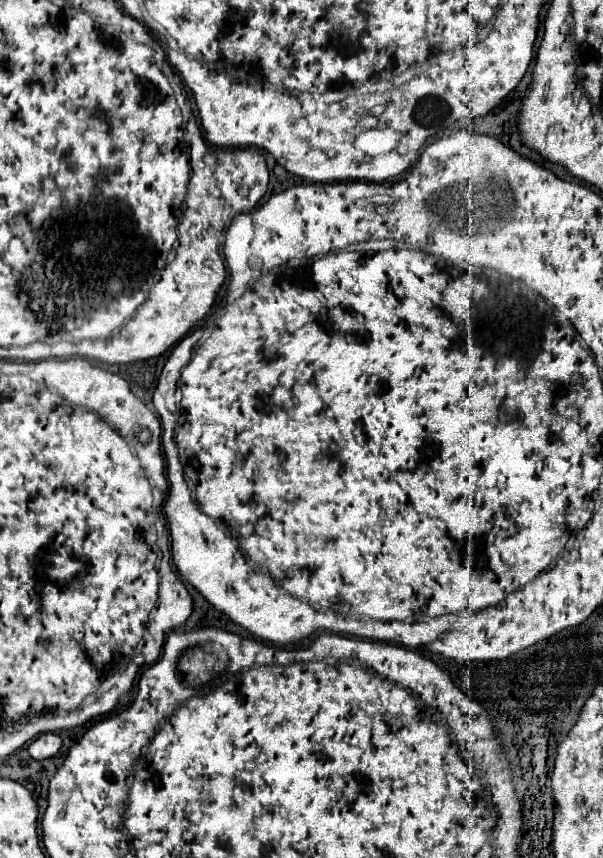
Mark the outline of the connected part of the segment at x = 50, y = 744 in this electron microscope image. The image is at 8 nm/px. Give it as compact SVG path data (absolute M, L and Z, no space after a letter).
M47 732L47 734L37 736L37 738L29 744L27 750L29 750L31 758L35 758L35 760L45 760L45 758L55 756L55 754L59 752L59 748L61 748L61 738L59 738L57 734L53 734L53 732Z

